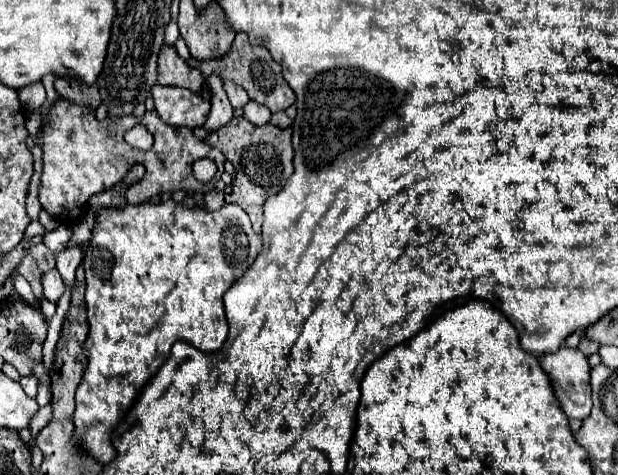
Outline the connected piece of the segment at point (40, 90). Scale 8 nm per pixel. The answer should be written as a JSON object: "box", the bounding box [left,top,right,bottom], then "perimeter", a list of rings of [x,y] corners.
{"box":[19,83,45,111],"perimeter":[[[33,83],[27,89],[19,91],[19,99],[27,111],[37,111],[45,103],[45,87],[43,83]]]}

